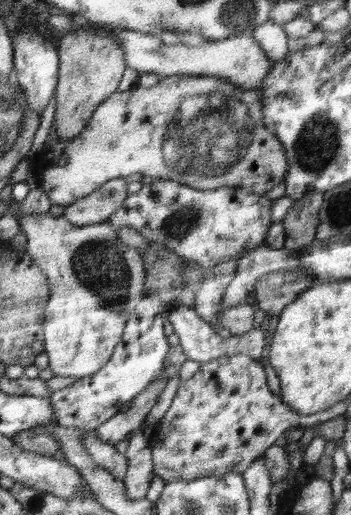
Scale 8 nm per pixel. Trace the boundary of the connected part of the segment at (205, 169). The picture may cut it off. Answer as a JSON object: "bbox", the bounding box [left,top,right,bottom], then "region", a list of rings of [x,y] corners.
{"bbox":[32,75,288,206],"region":[[[172,75],[161,77],[154,86],[150,88],[144,88],[134,85],[131,89],[123,92],[114,92],[99,104],[94,111],[94,114],[88,120],[86,128],[72,140],[60,140],[56,136],[56,126],[52,124],[50,126],[50,134],[48,134],[48,140],[44,144],[44,148],[36,154],[34,164],[32,164],[32,170],[38,176],[38,188],[44,191],[48,201],[54,205],[69,206],[74,202],[84,198],[87,194],[94,192],[97,188],[100,188],[102,184],[112,180],[112,178],[128,177],[130,174],[136,174],[139,172],[142,175],[151,176],[154,180],[157,179],[175,179],[176,182],[184,183],[184,186],[196,187],[196,190],[214,190],[216,188],[222,188],[222,186],[236,186],[247,190],[254,194],[264,194],[268,190],[272,190],[274,186],[278,186],[280,182],[284,182],[286,176],[286,169],[288,169],[288,162],[286,162],[286,152],[278,138],[274,134],[270,134],[264,126],[262,119],[262,106],[261,106],[261,92],[256,89],[242,89],[230,83],[228,79],[220,77],[212,77],[208,75]]]}

